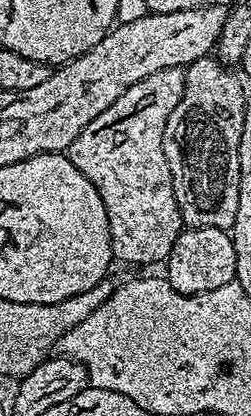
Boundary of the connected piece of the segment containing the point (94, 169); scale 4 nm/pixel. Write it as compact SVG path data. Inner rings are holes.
M182 68L159 69L159 73L151 73L151 77L143 77L111 109L103 109L68 149L67 156L98 190L99 197L106 206L107 221L110 223L110 249L117 263L138 263L145 267L148 263L164 264L169 258L171 249L183 230L179 205L173 192L171 169L163 153L163 133L167 125L167 117L171 117L171 109L179 105L179 97L183 97L185 73Z

